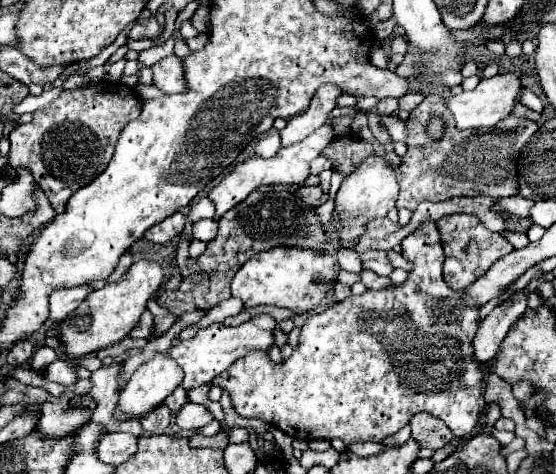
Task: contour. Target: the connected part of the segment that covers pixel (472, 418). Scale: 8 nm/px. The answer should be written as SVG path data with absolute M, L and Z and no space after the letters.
M423 222L415 232L411 232L403 242L403 256L407 260L411 260L415 264L415 270L409 274L409 280L405 284L401 284L397 290L367 290L361 296L351 296L343 302L335 302L333 306L329 306L325 312L321 314L313 314L305 320L305 326L301 328L301 336L299 336L299 346L293 352L293 356L281 364L273 364L269 360L269 354L265 352L251 352L245 358L239 358L235 364L231 364L225 372L221 372L213 384L221 386L223 390L227 390L231 394L231 402L233 408L239 416L243 418L259 418L267 424L277 426L279 430L283 430L285 434L289 434L291 438L297 440L315 440L315 438L325 438L325 440L333 440L333 438L341 438L345 444L351 442L381 442L383 438L387 438L389 434L395 434L397 430L401 430L415 414L419 412L429 412L435 418L443 420L449 430L457 436L457 438L469 438L473 428L479 422L479 414L481 414L481 394L483 394L483 370L481 364L473 358L473 338L477 334L477 314L479 308L469 308L463 302L463 294L461 290L451 290L443 276L441 276L441 266L443 266L443 246L441 246L441 238L439 232L435 228L435 222Z

